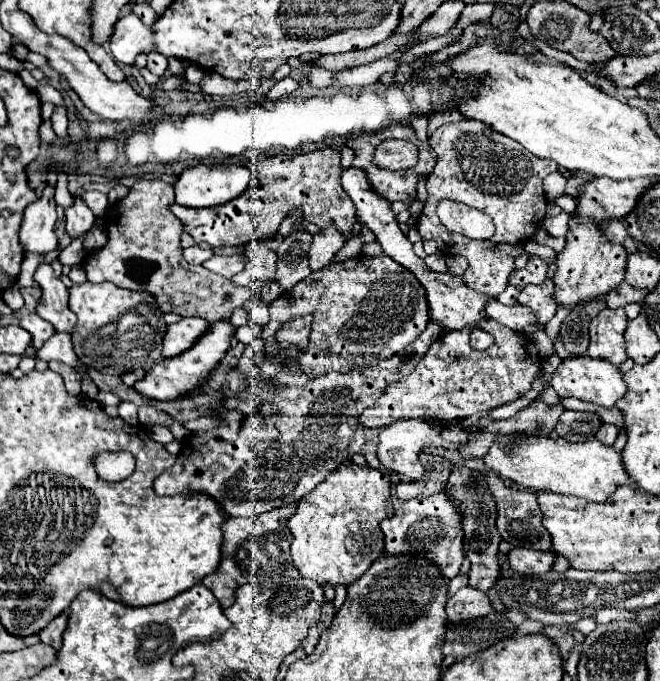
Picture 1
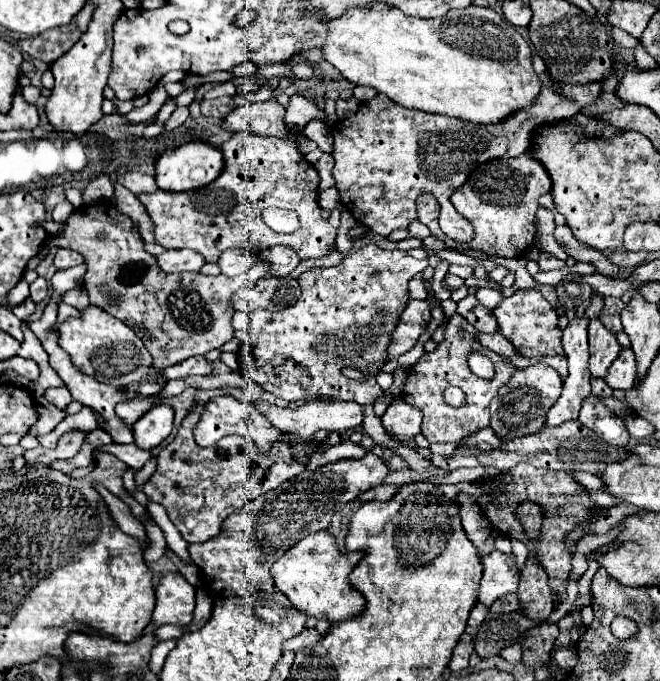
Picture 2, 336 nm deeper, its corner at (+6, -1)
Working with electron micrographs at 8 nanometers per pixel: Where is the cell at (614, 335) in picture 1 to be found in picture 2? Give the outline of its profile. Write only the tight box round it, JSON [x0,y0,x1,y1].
[588,318,622,378]

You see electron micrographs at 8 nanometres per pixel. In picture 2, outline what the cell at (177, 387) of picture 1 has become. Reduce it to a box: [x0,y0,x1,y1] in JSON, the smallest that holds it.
[132,404,174,450]

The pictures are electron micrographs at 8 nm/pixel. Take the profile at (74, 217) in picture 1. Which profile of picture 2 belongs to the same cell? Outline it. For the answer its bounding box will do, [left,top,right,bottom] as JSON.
[54,248,84,270]

